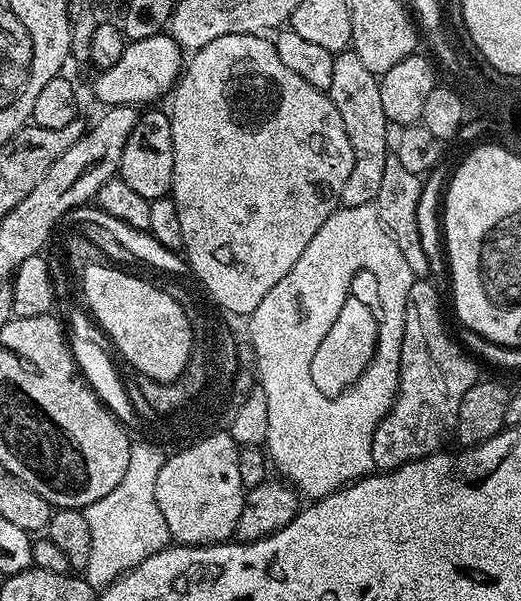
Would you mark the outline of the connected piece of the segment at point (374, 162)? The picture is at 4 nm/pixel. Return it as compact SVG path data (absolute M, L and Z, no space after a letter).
M354 49L340 51L335 55L333 85L329 94L333 105L337 105L337 113L341 113L345 133L349 133L349 145L353 145L353 173L349 173L349 181L345 181L342 206L374 203L377 189L381 189L381 177L385 177L385 161L389 154L389 124L385 109L381 109L379 79L369 69L365 69L365 64L361 57L357 57Z

